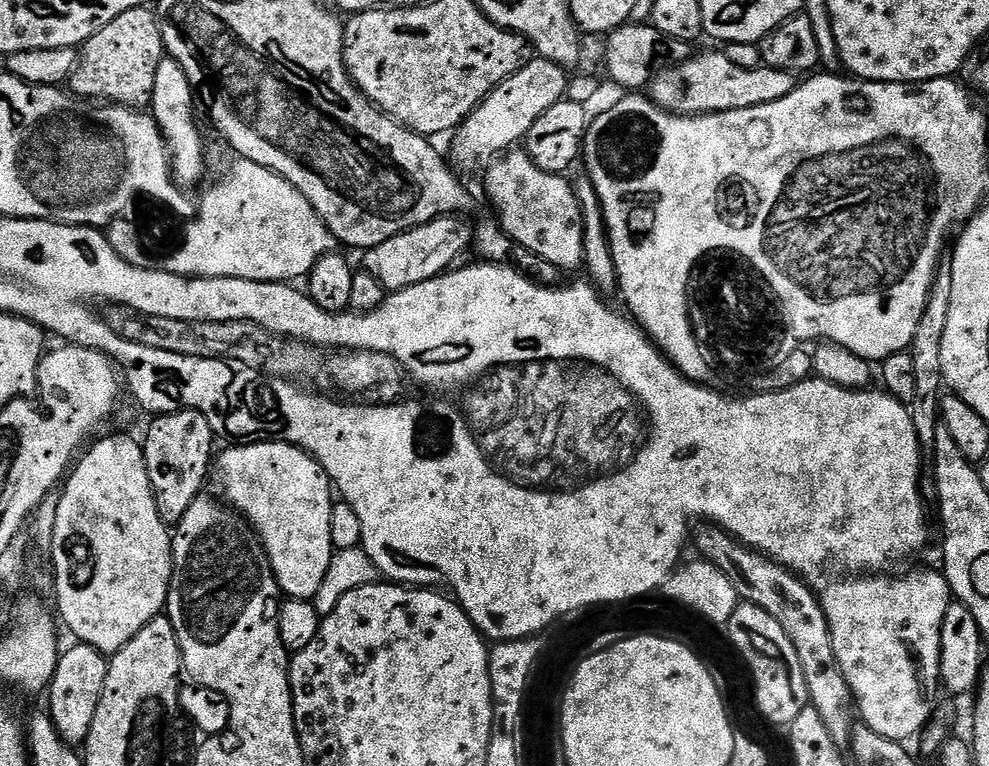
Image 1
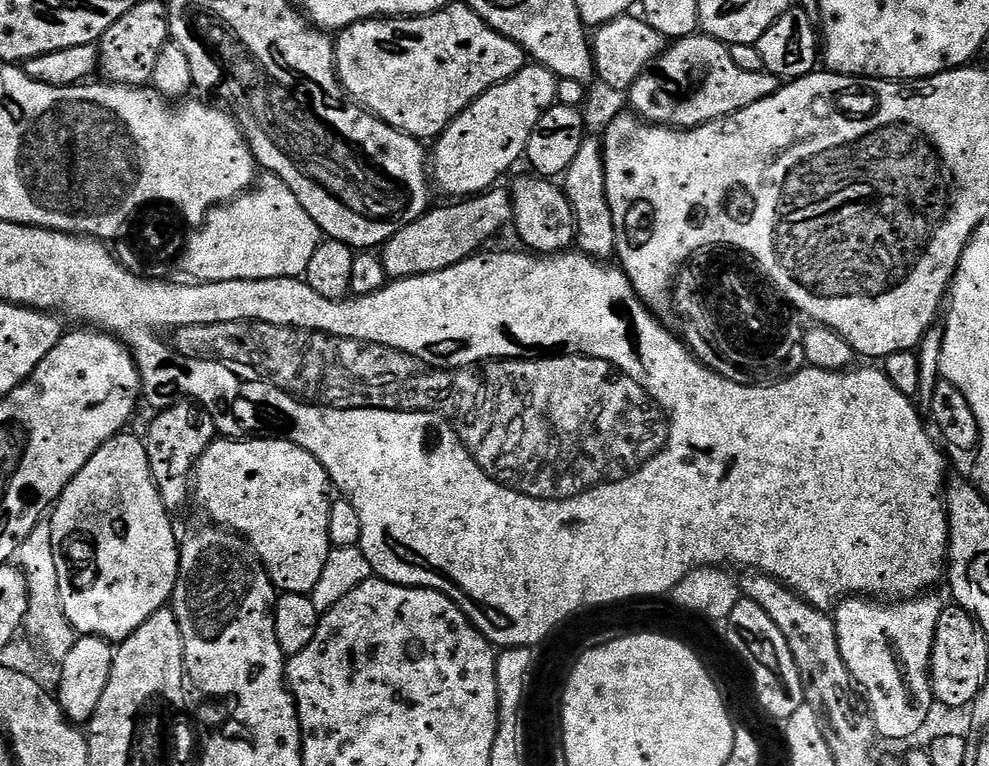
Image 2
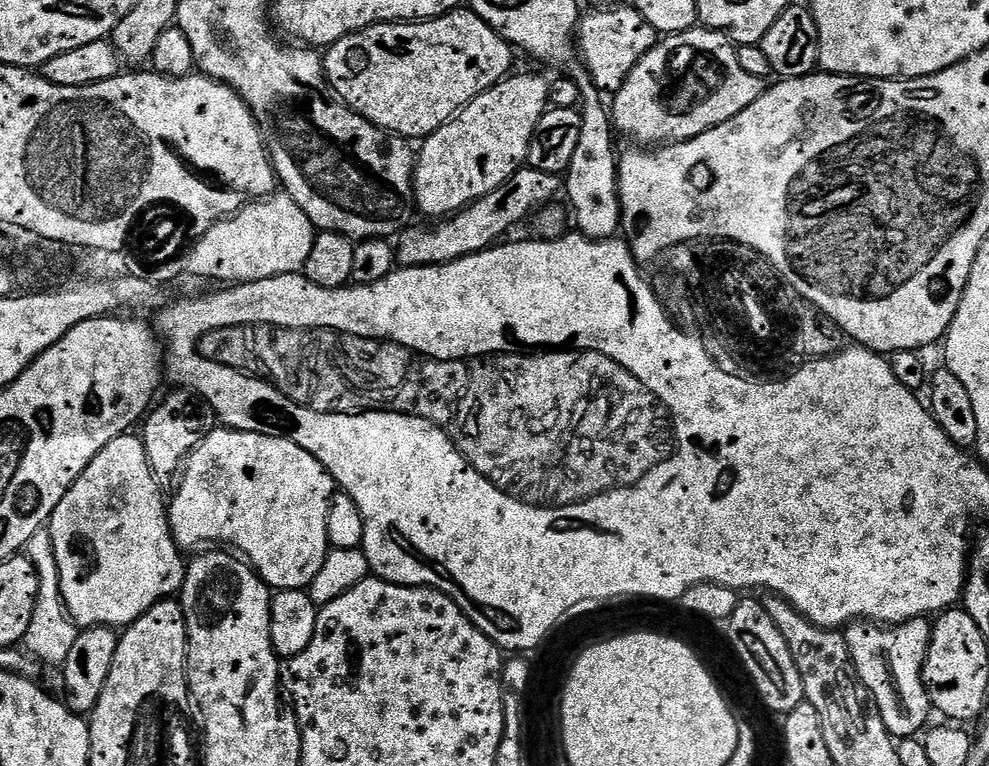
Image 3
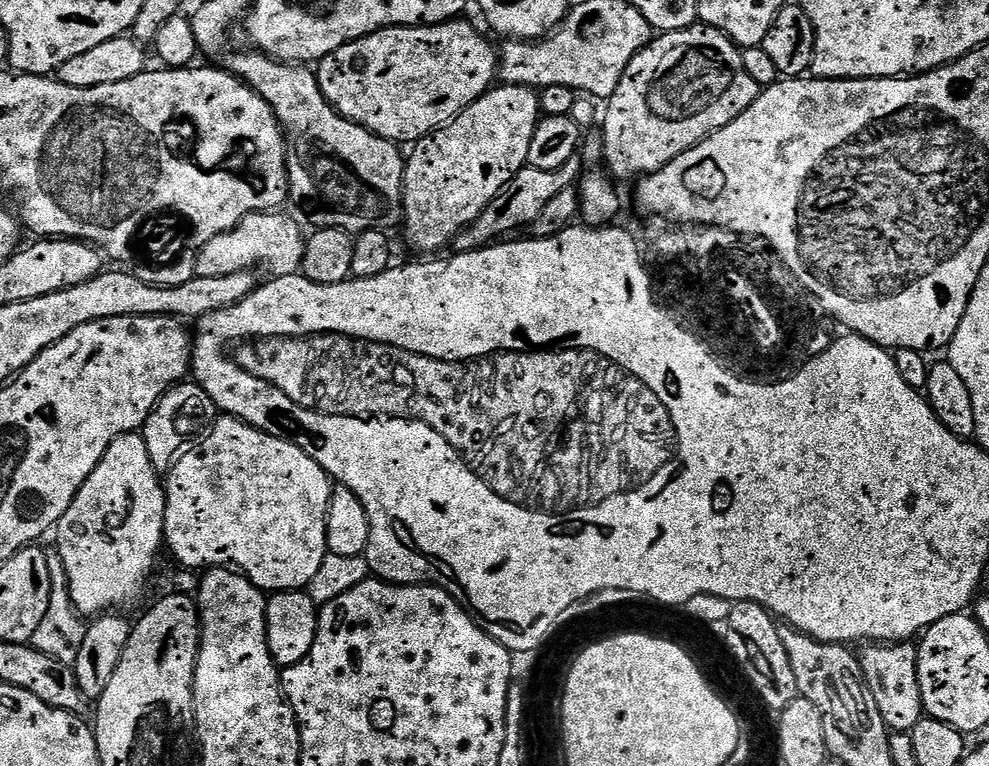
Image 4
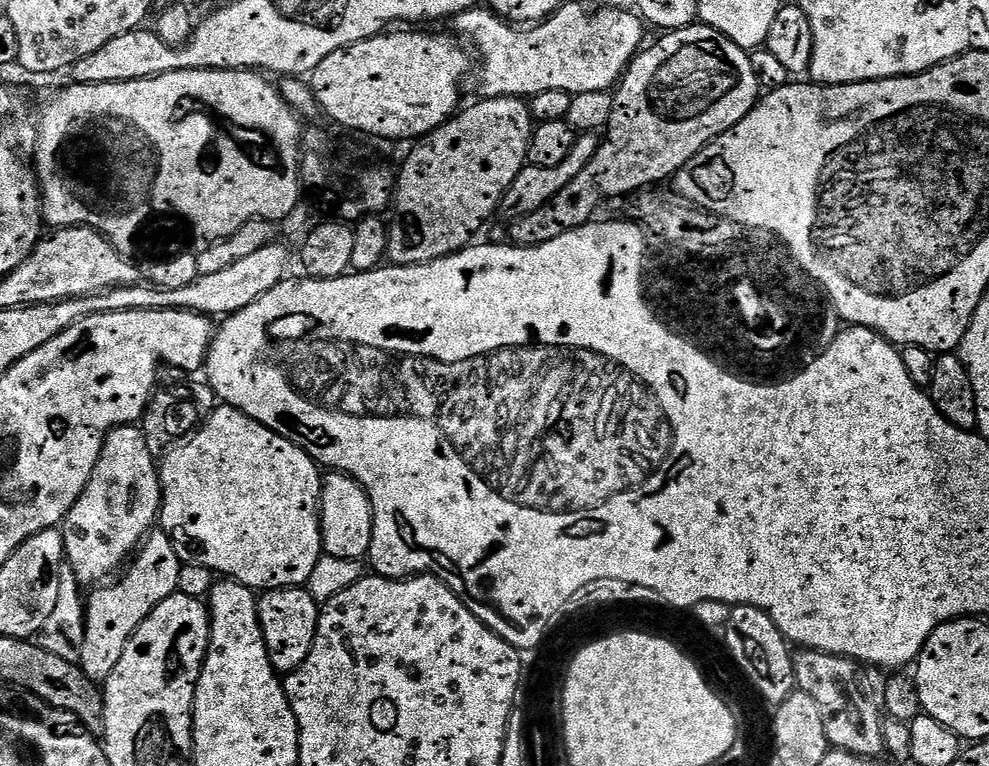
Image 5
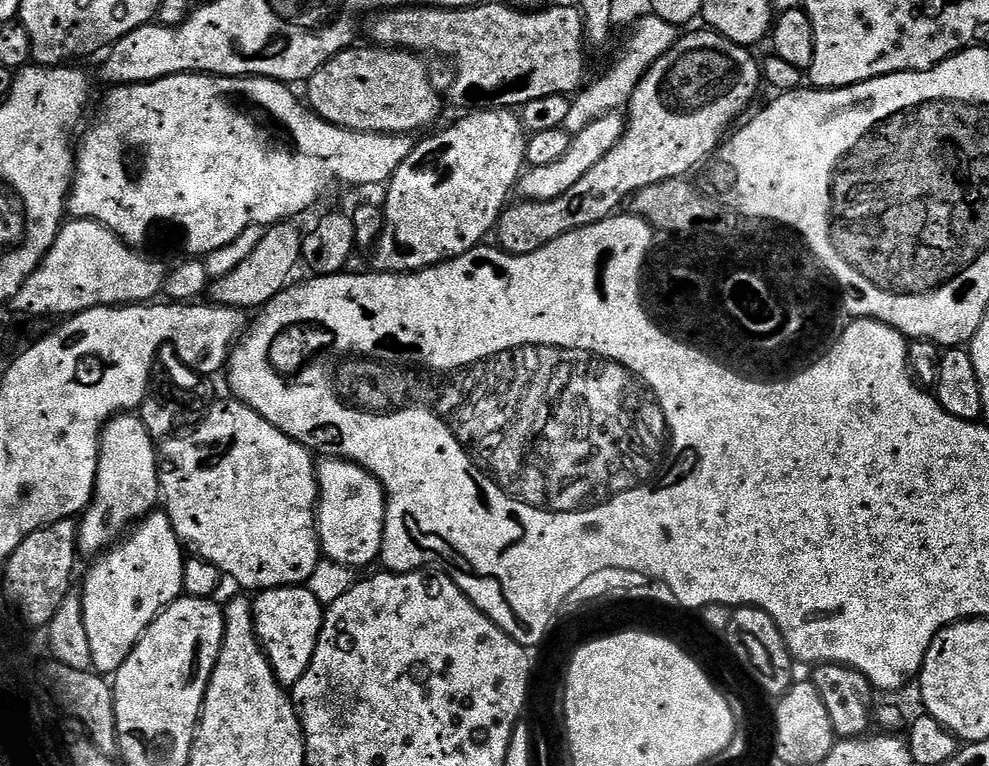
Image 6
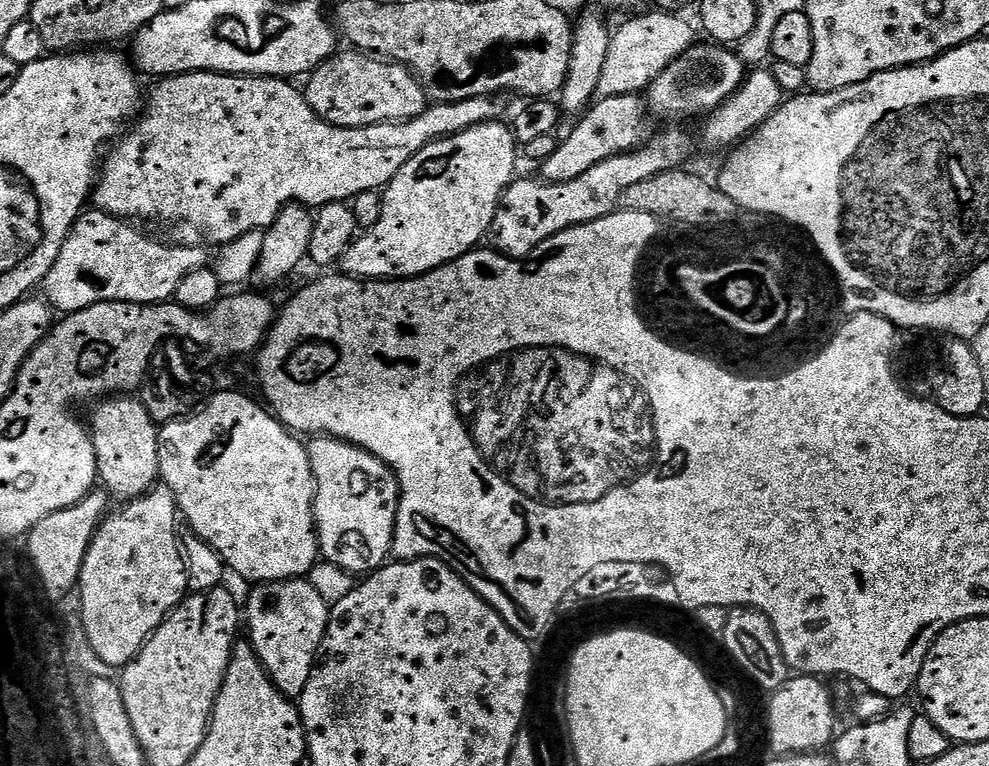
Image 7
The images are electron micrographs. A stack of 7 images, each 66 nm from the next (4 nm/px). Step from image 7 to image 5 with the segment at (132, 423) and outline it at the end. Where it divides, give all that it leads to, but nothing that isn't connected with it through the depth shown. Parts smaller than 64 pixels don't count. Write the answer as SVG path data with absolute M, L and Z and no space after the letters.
M125 426L108 433L90 482L65 514L62 525L66 564L72 569L75 583L95 585L115 577L157 527L161 499L158 460L146 446L143 431Z

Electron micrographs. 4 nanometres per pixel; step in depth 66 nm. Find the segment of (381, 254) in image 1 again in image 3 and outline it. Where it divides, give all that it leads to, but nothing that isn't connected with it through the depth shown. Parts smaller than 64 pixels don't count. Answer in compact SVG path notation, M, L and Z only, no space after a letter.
M527 166L517 170L498 190L488 196L475 200L467 208L441 219L433 228L409 227L399 233L395 241L396 262L402 268L429 268L435 264L449 264L467 256L473 256L503 241L504 236L515 224L531 217L541 208L553 203L562 192L562 180L557 174L546 174Z

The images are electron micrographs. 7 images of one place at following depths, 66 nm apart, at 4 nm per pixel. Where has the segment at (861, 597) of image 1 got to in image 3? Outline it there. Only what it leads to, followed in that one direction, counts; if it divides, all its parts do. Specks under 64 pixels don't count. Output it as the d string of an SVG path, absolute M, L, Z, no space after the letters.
M924 618L891 626L853 622L847 625L844 637L850 646L850 658L854 658L858 678L862 678L866 690L870 690L886 730L893 738L915 737L928 723L930 701L924 685L924 663L932 624Z

